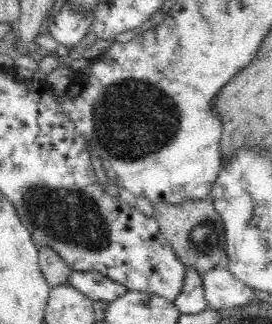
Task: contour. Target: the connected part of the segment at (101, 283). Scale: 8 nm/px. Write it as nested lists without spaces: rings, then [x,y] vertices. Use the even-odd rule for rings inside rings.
[[[72,271],[68,283],[95,302],[108,302],[128,293],[128,288],[109,279],[99,271]]]

